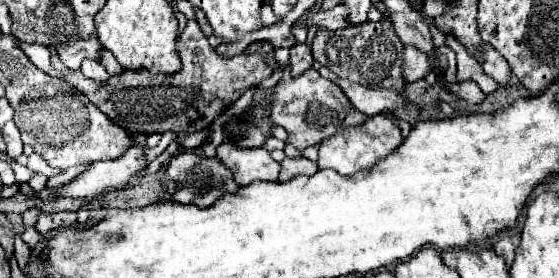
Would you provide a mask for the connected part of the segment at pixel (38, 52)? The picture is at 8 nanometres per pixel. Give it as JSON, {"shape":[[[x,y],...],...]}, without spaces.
{"shape":[[[17,40],[16,43],[24,51],[30,61],[32,61],[32,63],[38,67],[38,69],[48,73],[48,75],[52,77],[58,77],[63,81],[66,80],[62,71],[51,68],[50,52],[46,46],[40,44],[25,43],[19,40]]]}

